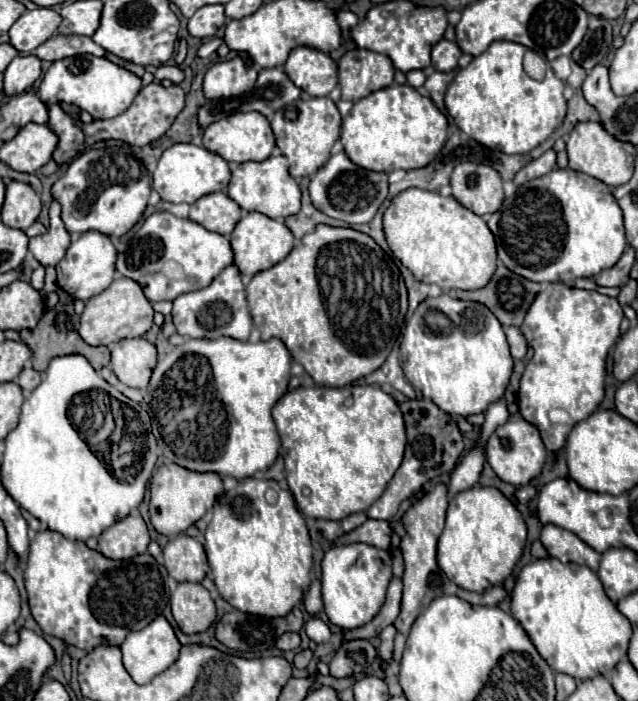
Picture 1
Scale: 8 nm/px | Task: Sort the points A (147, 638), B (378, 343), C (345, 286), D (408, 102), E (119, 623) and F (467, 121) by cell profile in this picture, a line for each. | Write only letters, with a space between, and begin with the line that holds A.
A
B C
D
E
F

